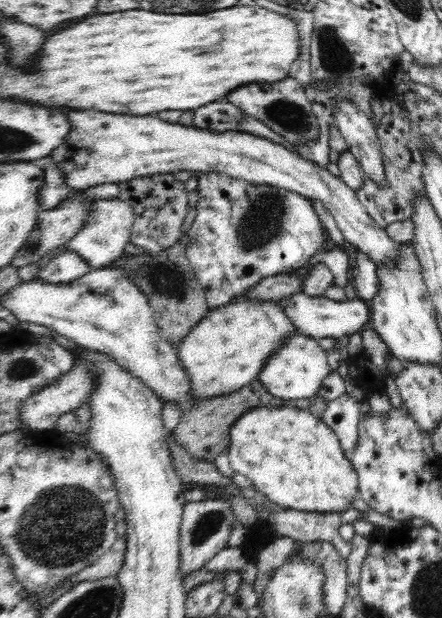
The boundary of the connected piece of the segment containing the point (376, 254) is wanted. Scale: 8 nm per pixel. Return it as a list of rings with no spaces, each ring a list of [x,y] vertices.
[[[66,111],[66,115],[70,115],[72,129],[70,129],[66,141],[52,151],[50,161],[62,172],[66,187],[75,192],[81,192],[84,189],[102,185],[102,183],[117,184],[121,181],[180,170],[199,173],[218,172],[245,181],[250,185],[277,187],[284,191],[293,191],[311,201],[320,201],[344,234],[347,248],[349,246],[360,248],[376,265],[391,260],[397,254],[398,243],[388,239],[383,228],[368,215],[366,208],[357,198],[356,191],[348,187],[340,176],[333,175],[324,166],[318,166],[318,164],[302,157],[298,152],[286,148],[283,144],[244,131],[214,131],[198,128],[192,124],[188,126],[182,123],[166,123],[156,117],[106,115],[106,113],[98,113],[98,111],[84,111],[84,113]]]

